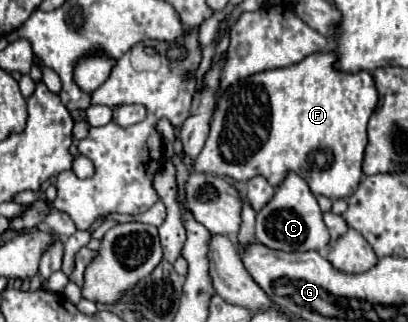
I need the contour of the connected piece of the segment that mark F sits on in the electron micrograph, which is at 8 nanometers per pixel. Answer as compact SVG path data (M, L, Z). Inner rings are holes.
M317 51L305 57L301 63L263 71L231 85L219 99L219 107L211 119L207 143L193 161L193 169L201 173L227 175L237 183L245 183L255 175L263 175L273 187L285 179L287 171L295 171L297 175L305 175L303 179L309 183L315 195L345 199L355 193L363 177L361 165L367 147L367 121L377 105L377 93L369 71L343 73L335 69L337 61L339 57L335 57L335 51Z

